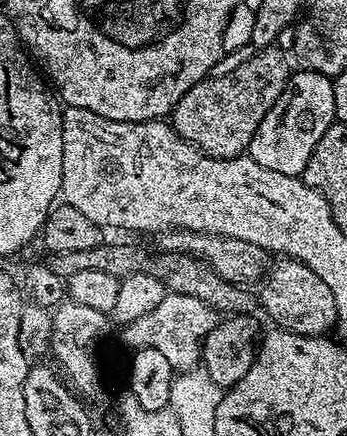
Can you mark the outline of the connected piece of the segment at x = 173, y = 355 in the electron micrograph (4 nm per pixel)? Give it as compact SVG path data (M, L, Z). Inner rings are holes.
M169 292L165 300L161 300L161 304L153 308L153 312L145 312L145 316L122 327L123 342L131 352L155 348L157 352L161 352L161 356L165 356L165 360L169 360L172 370L176 372L194 370L201 362L205 336L209 336L216 321L216 311L208 302L202 302L188 294Z

